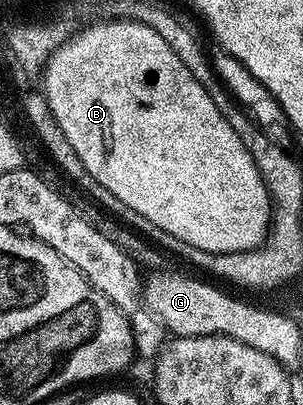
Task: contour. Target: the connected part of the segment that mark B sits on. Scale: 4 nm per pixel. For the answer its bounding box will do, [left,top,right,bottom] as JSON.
[42,19,272,252]

